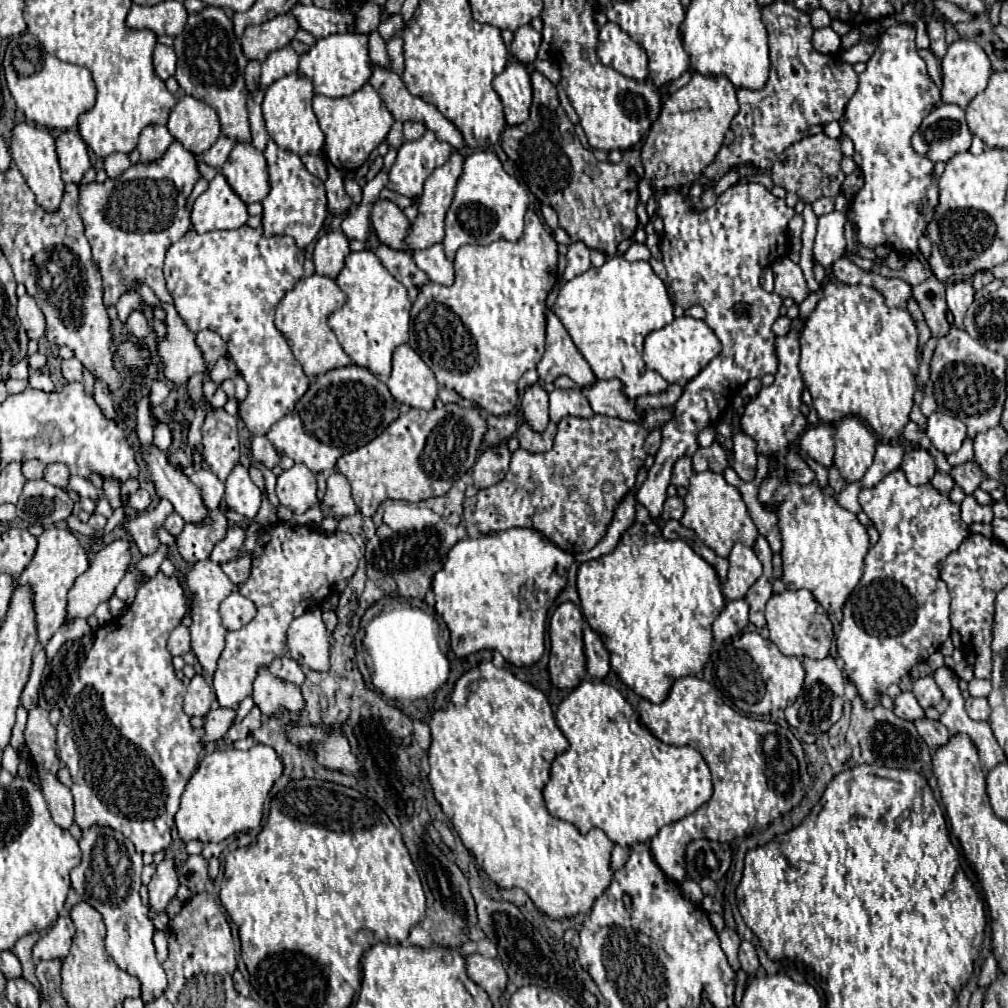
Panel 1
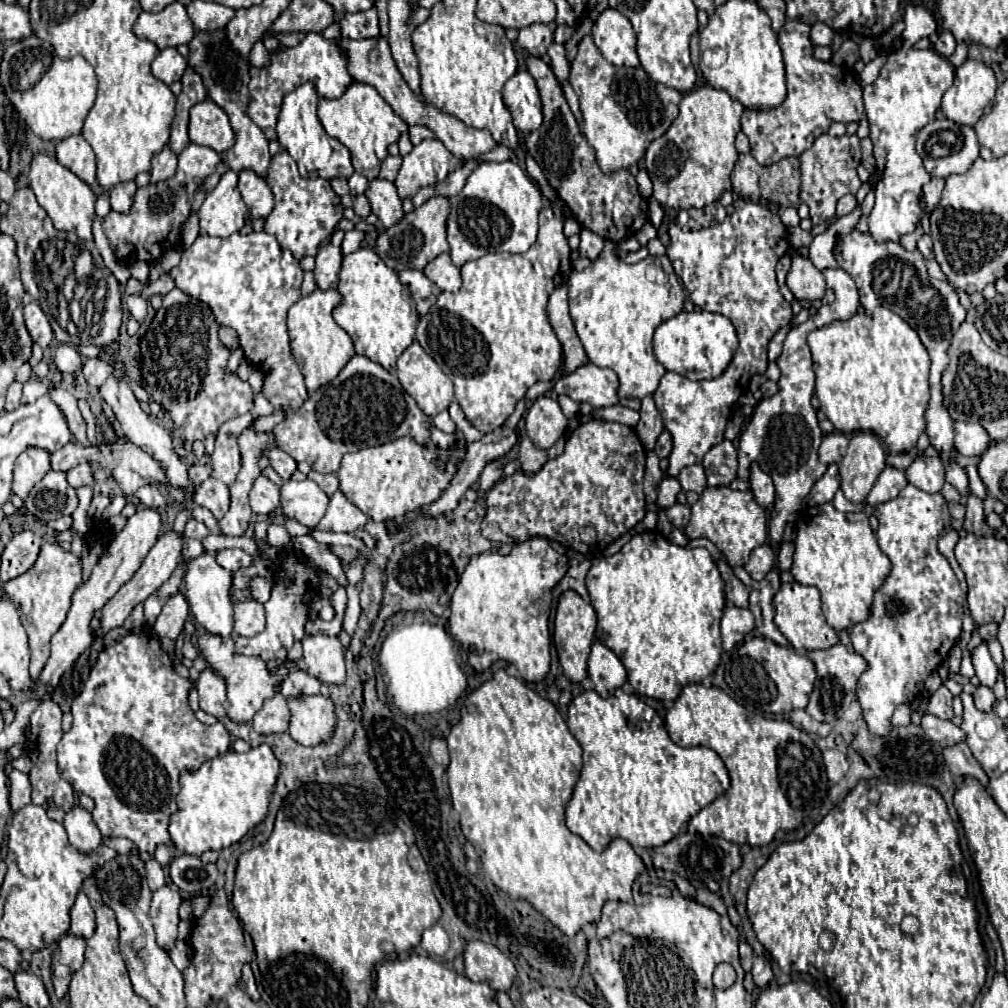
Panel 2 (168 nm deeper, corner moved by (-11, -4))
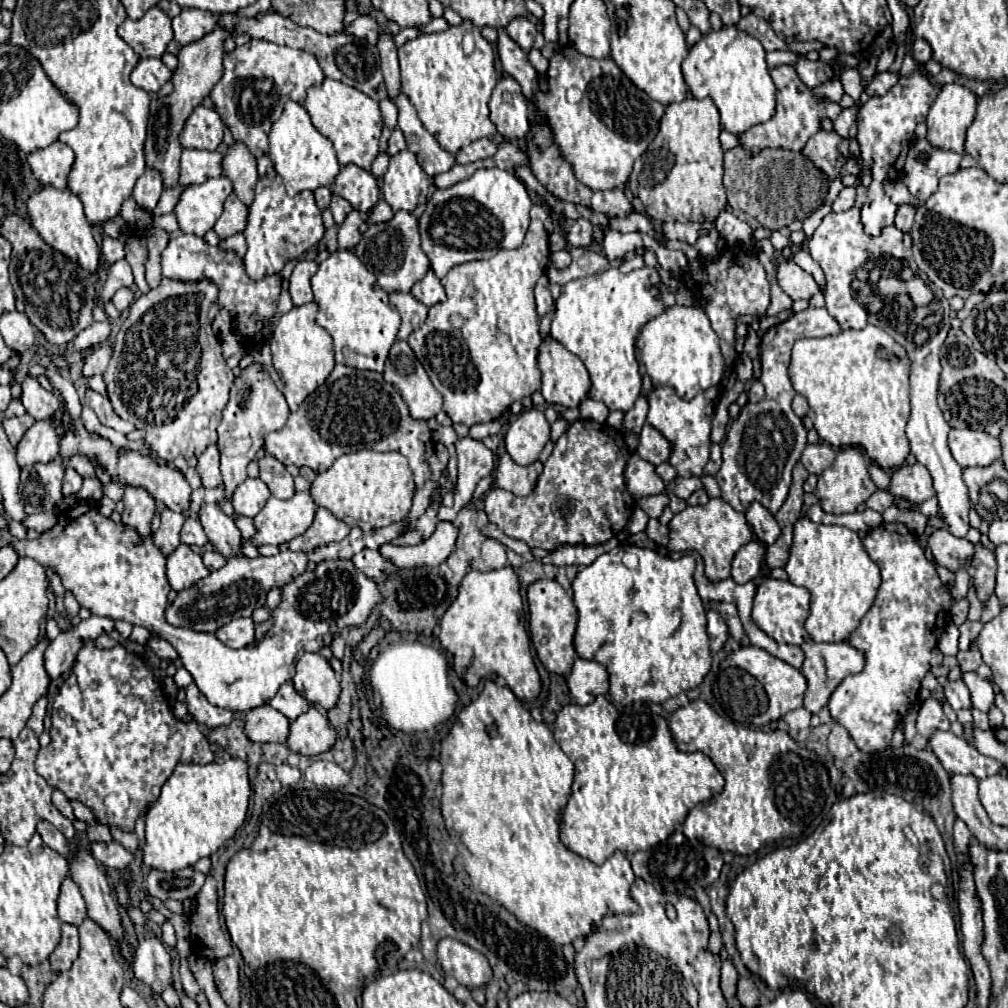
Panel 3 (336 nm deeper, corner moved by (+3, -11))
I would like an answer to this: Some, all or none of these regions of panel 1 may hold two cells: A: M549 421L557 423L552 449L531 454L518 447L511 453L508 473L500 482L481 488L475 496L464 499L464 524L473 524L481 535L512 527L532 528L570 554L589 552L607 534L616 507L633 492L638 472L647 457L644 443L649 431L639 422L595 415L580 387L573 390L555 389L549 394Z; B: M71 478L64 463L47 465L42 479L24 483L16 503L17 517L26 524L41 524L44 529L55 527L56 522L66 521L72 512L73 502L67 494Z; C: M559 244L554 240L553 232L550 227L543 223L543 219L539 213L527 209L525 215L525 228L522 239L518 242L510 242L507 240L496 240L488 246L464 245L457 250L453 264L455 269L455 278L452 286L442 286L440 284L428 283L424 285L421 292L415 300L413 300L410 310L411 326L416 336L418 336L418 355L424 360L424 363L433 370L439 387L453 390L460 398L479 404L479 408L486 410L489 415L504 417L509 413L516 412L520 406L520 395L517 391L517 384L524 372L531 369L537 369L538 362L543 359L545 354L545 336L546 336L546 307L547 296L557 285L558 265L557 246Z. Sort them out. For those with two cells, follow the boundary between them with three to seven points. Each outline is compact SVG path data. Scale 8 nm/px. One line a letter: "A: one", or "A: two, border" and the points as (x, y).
A: two, border (594, 415), (591, 417), (566, 415), (556, 422)
B: two, border (43, 478), (54, 485), (66, 489)
C: one

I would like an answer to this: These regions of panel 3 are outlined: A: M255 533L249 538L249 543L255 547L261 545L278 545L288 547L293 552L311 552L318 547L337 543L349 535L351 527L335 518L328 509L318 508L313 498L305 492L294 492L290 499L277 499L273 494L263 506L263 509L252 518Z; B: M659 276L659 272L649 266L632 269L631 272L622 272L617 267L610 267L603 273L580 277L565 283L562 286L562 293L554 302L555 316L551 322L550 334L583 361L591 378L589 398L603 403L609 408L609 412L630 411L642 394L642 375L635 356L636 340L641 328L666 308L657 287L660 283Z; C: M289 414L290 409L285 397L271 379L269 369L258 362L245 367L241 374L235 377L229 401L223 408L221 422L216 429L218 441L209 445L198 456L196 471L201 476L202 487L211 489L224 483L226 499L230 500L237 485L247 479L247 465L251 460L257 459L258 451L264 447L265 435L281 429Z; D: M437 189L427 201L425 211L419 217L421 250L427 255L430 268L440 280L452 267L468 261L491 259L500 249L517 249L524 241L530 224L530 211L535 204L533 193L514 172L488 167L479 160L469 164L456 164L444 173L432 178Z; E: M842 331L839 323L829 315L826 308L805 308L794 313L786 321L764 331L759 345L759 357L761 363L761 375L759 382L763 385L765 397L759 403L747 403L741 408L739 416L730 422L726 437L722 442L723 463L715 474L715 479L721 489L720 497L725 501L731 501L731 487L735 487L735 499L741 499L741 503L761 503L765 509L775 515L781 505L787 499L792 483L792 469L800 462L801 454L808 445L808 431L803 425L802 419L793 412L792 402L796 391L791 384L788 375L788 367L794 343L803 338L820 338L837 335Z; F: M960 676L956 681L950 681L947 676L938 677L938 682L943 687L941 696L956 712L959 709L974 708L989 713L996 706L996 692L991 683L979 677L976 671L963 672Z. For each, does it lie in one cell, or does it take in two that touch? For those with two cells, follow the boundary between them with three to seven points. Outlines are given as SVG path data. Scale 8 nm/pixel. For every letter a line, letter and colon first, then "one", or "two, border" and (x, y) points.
A: two, border (317, 507), (311, 524), (285, 545)
B: one
C: two, border (216, 443), (219, 451), (219, 469), (223, 482)
D: two, border (485, 165), (477, 168), (463, 180), (459, 180), (448, 187), (437, 188)
E: one
F: two, border (960, 678), (970, 693), (972, 707)

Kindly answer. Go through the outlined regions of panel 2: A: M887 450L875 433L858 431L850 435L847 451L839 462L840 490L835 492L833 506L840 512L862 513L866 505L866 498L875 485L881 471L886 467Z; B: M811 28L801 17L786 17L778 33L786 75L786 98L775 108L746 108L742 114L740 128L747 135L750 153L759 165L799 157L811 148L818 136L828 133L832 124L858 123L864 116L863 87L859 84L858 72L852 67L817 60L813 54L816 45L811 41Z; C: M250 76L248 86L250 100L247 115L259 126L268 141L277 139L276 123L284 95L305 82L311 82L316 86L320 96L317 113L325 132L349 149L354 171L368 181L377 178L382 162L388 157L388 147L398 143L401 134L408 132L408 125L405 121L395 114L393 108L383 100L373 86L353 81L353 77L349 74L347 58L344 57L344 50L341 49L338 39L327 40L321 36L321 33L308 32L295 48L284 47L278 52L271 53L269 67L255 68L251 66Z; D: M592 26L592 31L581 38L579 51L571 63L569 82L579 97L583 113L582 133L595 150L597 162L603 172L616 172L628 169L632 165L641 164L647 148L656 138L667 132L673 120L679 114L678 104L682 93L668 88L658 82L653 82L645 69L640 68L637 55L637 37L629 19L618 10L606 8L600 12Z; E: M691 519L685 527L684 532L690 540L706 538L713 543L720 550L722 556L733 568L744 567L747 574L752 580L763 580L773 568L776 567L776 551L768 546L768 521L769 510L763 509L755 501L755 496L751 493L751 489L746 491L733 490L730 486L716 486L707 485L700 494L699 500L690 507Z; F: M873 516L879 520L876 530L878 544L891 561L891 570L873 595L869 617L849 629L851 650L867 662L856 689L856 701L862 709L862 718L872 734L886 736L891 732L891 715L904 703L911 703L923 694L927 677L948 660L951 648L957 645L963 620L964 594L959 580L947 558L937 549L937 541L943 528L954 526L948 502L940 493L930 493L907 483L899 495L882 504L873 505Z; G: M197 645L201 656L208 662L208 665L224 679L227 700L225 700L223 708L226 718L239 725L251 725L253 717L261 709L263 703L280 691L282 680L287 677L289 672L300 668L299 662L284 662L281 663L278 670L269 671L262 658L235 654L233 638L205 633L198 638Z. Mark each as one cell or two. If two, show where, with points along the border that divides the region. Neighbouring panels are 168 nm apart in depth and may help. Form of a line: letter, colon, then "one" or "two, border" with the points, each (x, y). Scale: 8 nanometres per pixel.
A: two, border (840, 488), (851, 501), (865, 501)
B: one
C: two, border (354, 81), (339, 97), (320, 97)
D: two, border (590, 32), (598, 51), (611, 63), (627, 68), (639, 68)
E: two, border (766, 543), (757, 546), (749, 554), (744, 567)
F: one
G: one

